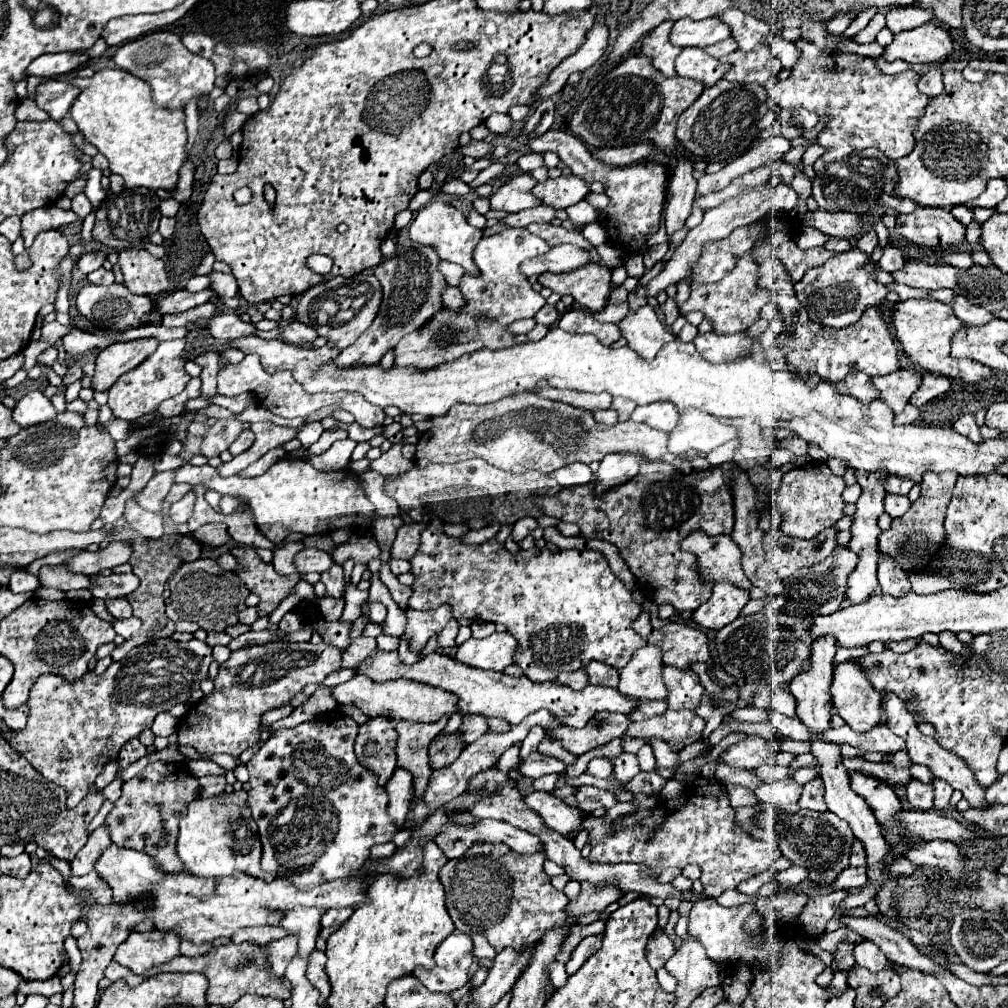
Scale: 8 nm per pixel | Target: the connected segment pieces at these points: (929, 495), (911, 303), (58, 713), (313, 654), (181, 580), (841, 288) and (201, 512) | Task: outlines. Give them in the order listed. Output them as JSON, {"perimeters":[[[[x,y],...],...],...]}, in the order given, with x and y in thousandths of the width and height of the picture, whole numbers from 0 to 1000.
{"perimeters":[[[[918,468],[916,476],[914,476],[914,492],[910,494],[910,498],[906,498],[904,504],[894,514],[886,516],[886,522],[882,528],[876,528],[872,532],[872,546],[876,550],[882,550],[884,554],[888,554],[890,560],[898,567],[918,565],[918,562],[922,560],[922,556],[934,542],[934,538],[938,534],[938,524],[936,524],[938,506],[939,506],[941,494],[945,490],[949,472],[951,472],[949,468],[932,468],[932,470]]],[[[920,296],[898,298],[884,306],[884,315],[886,315],[886,323],[888,323],[888,335],[890,335],[890,339],[894,339],[896,349],[900,351],[900,355],[906,361],[914,363],[918,369],[934,371],[939,375],[953,375],[957,379],[971,379],[983,371],[983,365],[979,365],[971,359],[943,353],[943,333],[953,323],[957,323],[957,319],[953,319],[943,310],[941,302],[920,298]]],[[[160,633],[156,637],[146,637],[144,641],[132,643],[124,653],[112,657],[100,671],[96,671],[94,667],[86,667],[78,675],[66,675],[57,669],[43,669],[31,683],[27,694],[27,722],[7,728],[5,732],[13,736],[15,744],[23,748],[45,774],[64,782],[66,802],[74,802],[86,790],[102,760],[116,754],[122,738],[138,732],[144,722],[150,722],[158,706],[166,706],[174,698],[186,696],[188,688],[195,685],[199,675],[205,671],[209,655],[209,643],[203,637],[197,637],[193,633],[189,637]]],[[[265,637],[259,641],[247,641],[239,643],[235,647],[229,647],[229,653],[223,655],[217,661],[215,673],[213,673],[213,685],[205,690],[201,690],[193,702],[189,700],[188,706],[180,712],[176,730],[178,738],[182,740],[191,740],[199,748],[229,748],[231,752],[237,752],[241,744],[245,744],[249,738],[257,734],[257,720],[259,720],[259,710],[275,700],[281,700],[289,696],[289,692],[305,679],[318,679],[324,669],[330,665],[338,663],[338,645],[324,641],[322,637],[318,639],[309,639],[309,637]]],[[[197,554],[176,563],[168,575],[168,585],[170,601],[174,603],[178,613],[195,617],[203,627],[219,627],[225,621],[235,619],[235,607],[243,605],[243,593],[247,591],[247,585],[243,583],[239,573],[233,567],[219,565],[209,554]]],[[[846,244],[842,250],[830,252],[822,256],[816,264],[799,270],[799,274],[791,280],[791,296],[797,302],[801,300],[803,292],[809,296],[809,302],[805,298],[805,319],[811,319],[816,323],[840,323],[840,321],[852,319],[854,312],[862,304],[874,304],[882,288],[878,286],[878,282],[868,278],[868,272],[866,272],[868,266],[870,266],[870,260],[866,260],[862,252]]],[[[193,482],[192,486],[194,487],[193,506],[191,506],[191,512],[189,512],[188,518],[186,518],[186,522],[188,522],[189,528],[193,528],[197,522],[201,522],[201,520],[205,520],[205,518],[217,518],[217,516],[221,514],[219,510],[215,510],[215,508],[203,498],[203,482]]]]}

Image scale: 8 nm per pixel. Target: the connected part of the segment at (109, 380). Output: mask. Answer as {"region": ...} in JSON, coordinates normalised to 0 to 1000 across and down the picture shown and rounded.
{"region":[[[138,335],[122,341],[112,341],[96,353],[92,387],[108,387],[116,373],[126,369],[128,365],[138,363],[144,355],[148,355],[156,347],[156,335]]]}

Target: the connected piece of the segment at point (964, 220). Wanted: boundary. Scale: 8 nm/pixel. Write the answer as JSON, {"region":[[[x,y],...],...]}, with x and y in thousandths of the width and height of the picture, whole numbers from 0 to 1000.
{"region":[[[947,204],[947,206],[943,208],[943,212],[945,212],[955,224],[959,224],[959,222],[965,218],[965,210],[963,210],[961,204]]]}

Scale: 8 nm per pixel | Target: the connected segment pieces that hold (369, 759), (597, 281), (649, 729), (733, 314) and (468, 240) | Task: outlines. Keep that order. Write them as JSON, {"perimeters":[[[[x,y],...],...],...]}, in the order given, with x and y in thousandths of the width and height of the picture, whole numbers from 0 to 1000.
{"perimeters":[[[[368,712],[356,722],[354,734],[352,734],[352,748],[358,760],[374,768],[378,780],[386,776],[394,762],[392,752],[392,740],[394,740],[394,726],[390,718],[380,712]]],[[[582,260],[580,264],[559,270],[559,272],[549,272],[541,270],[533,276],[533,280],[553,292],[566,292],[576,306],[594,310],[598,308],[602,294],[606,290],[606,268],[588,260]]],[[[672,704],[642,712],[638,716],[626,716],[620,728],[638,734],[654,732],[666,740],[666,746],[674,746],[680,740],[693,736],[697,724],[699,724],[699,714],[693,712],[688,704]]],[[[743,250],[739,252],[739,256],[735,256],[735,260],[731,260],[731,264],[715,280],[707,280],[699,284],[686,284],[684,298],[674,306],[676,312],[695,308],[699,315],[707,317],[707,327],[711,331],[729,331],[733,327],[735,329],[741,327],[753,315],[755,306],[763,302],[763,292],[751,288],[749,272],[751,272],[751,262],[747,260],[747,254]]],[[[426,200],[424,204],[420,204],[412,218],[406,222],[406,236],[414,242],[422,242],[422,244],[430,244],[436,252],[438,258],[443,260],[451,260],[455,264],[461,266],[463,272],[467,274],[475,274],[475,266],[469,260],[469,248],[473,244],[473,240],[479,236],[479,228],[477,226],[469,226],[463,222],[463,216],[449,206],[447,202],[439,202],[439,200]]]]}

